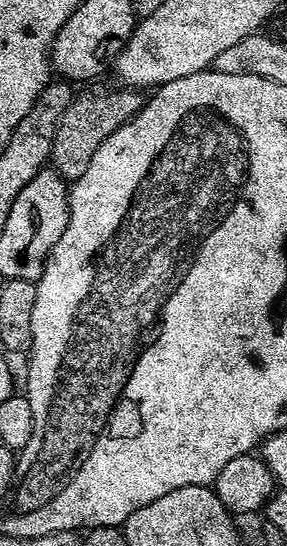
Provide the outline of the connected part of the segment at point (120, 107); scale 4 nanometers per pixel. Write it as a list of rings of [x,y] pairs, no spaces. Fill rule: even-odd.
[[[128,87],[116,88],[93,89],[90,93],[78,92],[67,107],[63,119],[57,124],[51,165],[66,182],[77,181],[79,175],[83,175],[83,171],[91,167],[91,155],[99,151],[103,139],[107,139],[107,135],[114,133],[141,110],[143,97],[138,90]]]

